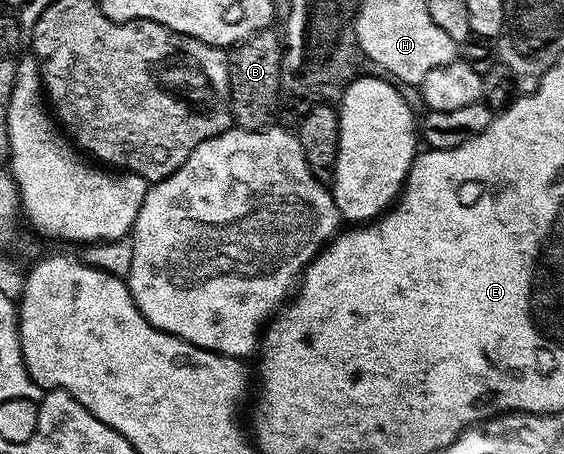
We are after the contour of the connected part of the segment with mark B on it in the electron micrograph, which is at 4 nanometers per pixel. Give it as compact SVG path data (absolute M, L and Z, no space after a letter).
M276 29L259 30L244 42L238 42L228 51L229 59L229 107L233 109L236 125L243 130L264 130L270 125L277 110L277 97L283 94L281 84L282 39L277 39Z

